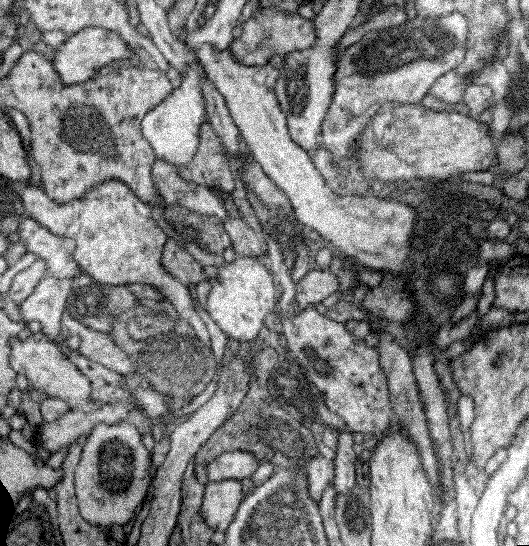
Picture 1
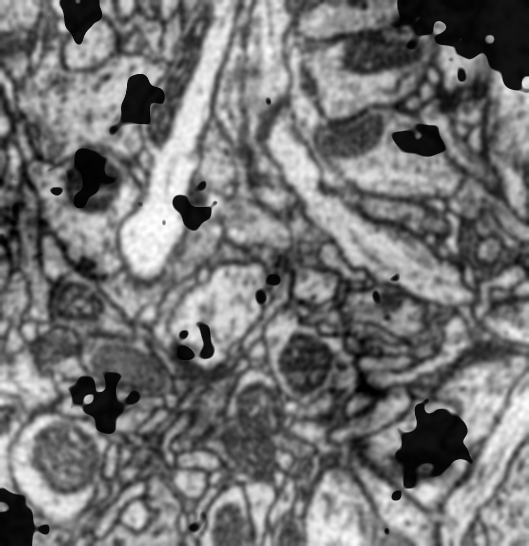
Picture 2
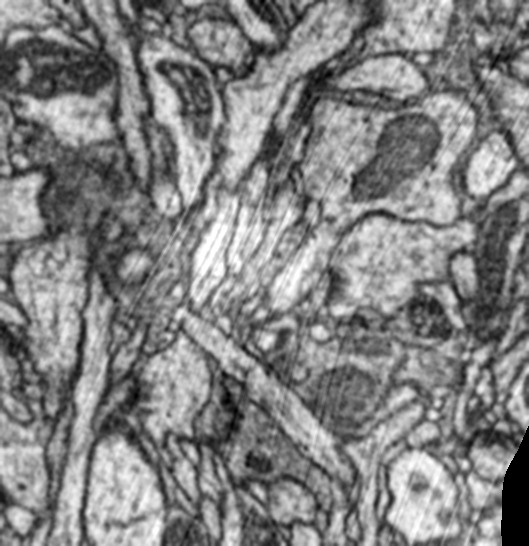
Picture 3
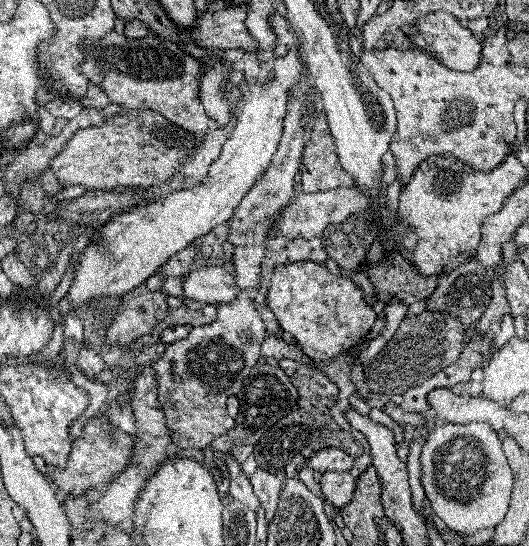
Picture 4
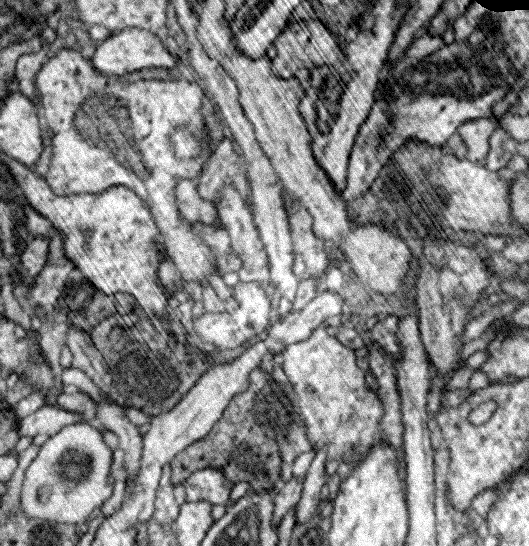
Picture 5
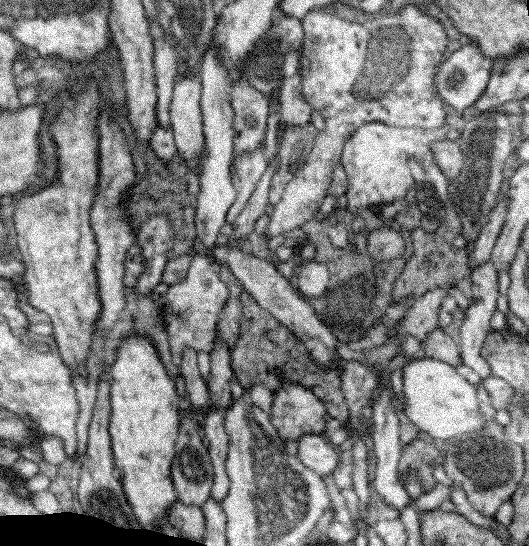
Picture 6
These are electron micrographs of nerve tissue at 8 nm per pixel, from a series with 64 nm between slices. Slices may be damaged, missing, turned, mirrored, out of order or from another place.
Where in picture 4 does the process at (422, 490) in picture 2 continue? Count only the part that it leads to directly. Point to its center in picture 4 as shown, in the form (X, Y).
(97, 457)

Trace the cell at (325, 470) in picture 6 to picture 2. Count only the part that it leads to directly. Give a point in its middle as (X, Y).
(193, 484)

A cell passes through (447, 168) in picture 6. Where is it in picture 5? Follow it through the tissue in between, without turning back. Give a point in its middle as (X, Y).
(35, 257)

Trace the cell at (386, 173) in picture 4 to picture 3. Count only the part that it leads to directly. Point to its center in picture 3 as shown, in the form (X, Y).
(311, 215)

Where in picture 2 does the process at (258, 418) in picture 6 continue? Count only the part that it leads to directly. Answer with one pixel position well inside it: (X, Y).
(229, 536)

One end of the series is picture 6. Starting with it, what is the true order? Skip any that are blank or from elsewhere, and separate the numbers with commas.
6, 3, 5, 1, 4, 2

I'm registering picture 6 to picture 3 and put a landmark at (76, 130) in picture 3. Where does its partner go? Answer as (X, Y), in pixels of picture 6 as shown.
(82, 50)

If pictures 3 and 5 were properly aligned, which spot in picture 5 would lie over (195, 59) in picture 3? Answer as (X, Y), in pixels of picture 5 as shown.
(324, 60)

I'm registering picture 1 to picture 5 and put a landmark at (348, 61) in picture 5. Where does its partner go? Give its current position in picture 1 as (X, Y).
(309, 41)

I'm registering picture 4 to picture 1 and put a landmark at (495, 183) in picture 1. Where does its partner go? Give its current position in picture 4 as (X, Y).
(43, 203)

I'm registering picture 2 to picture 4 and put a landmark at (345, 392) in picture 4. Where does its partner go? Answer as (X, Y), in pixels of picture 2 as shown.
(191, 397)

